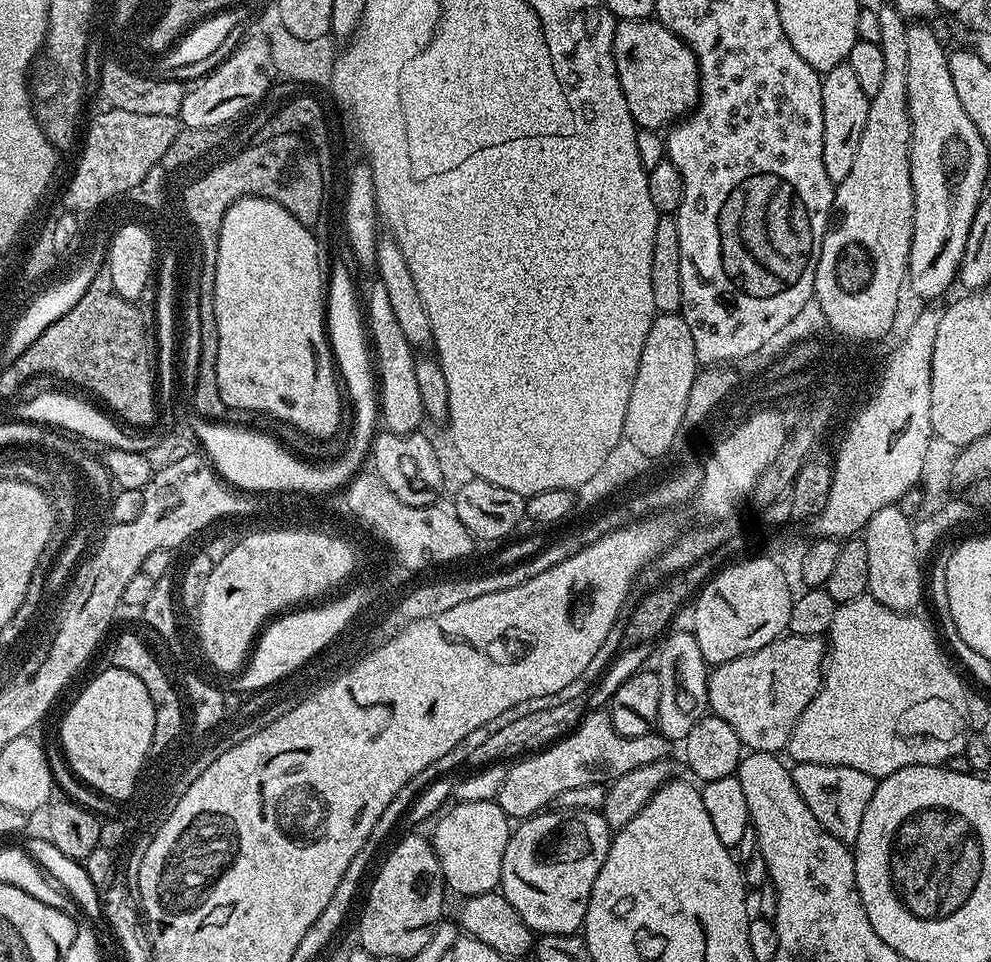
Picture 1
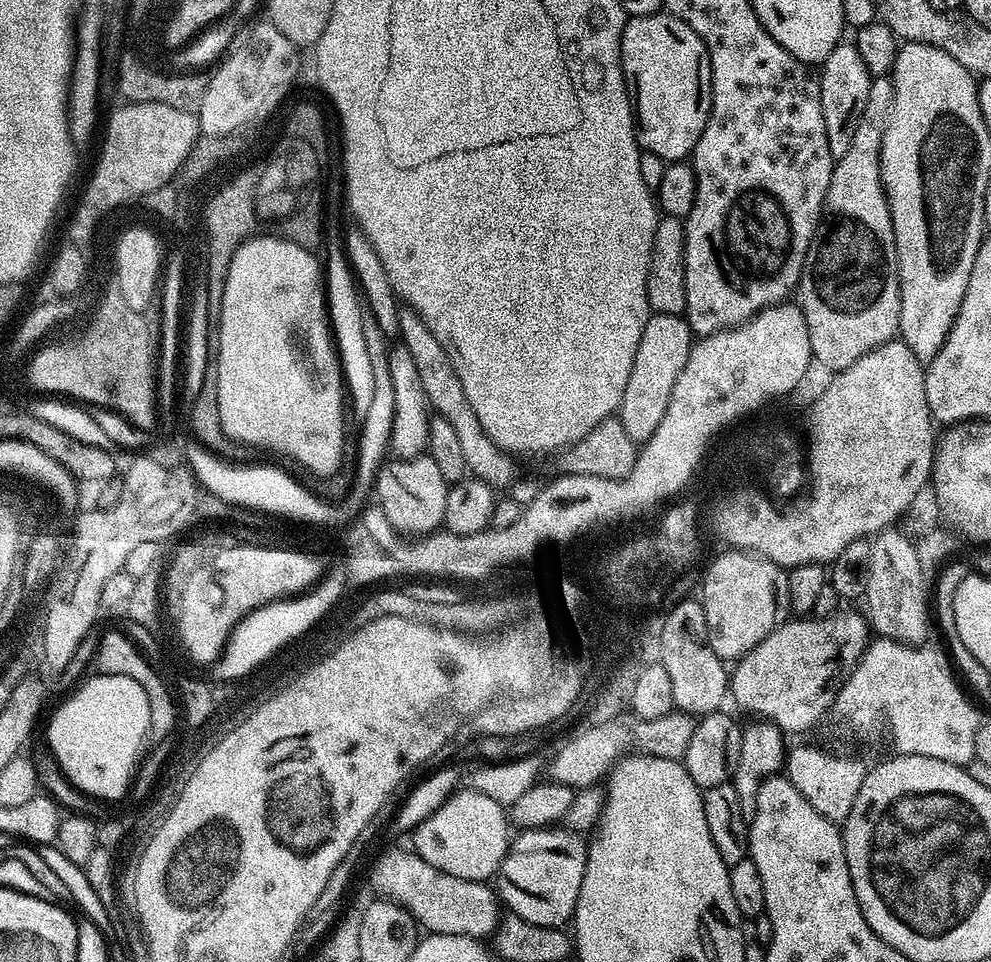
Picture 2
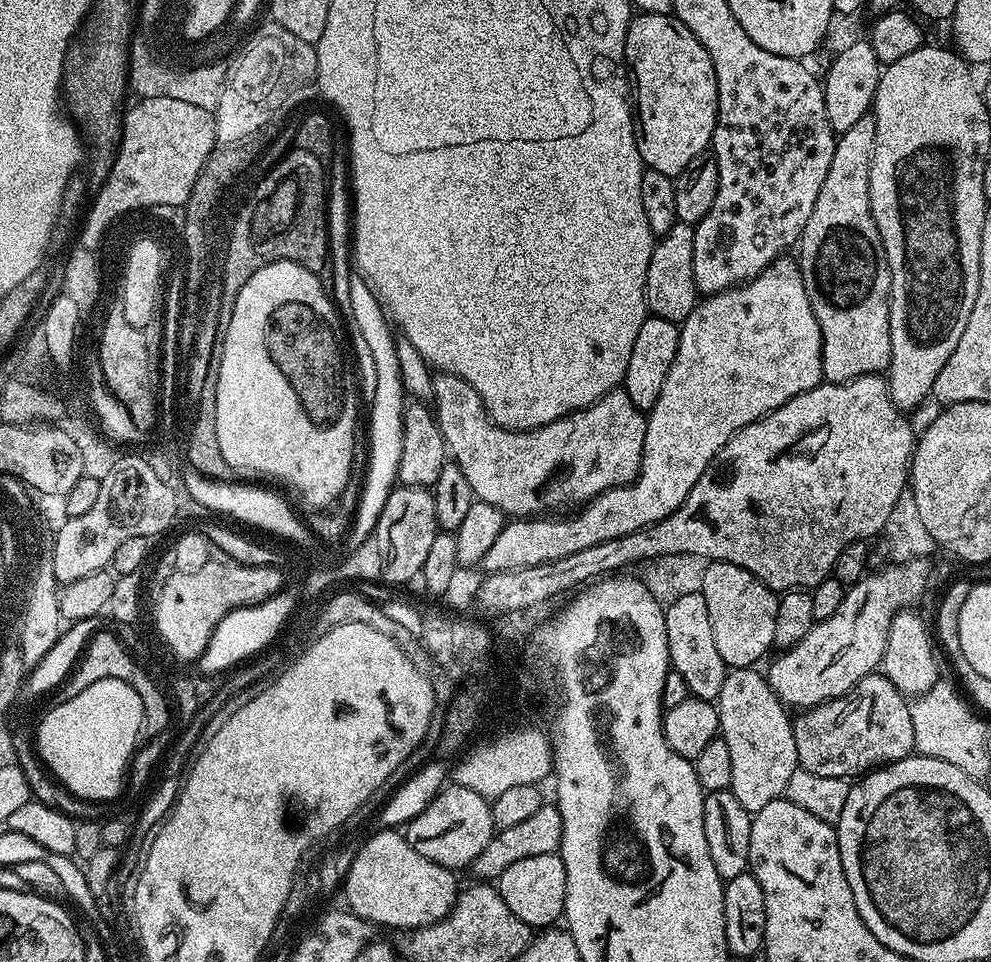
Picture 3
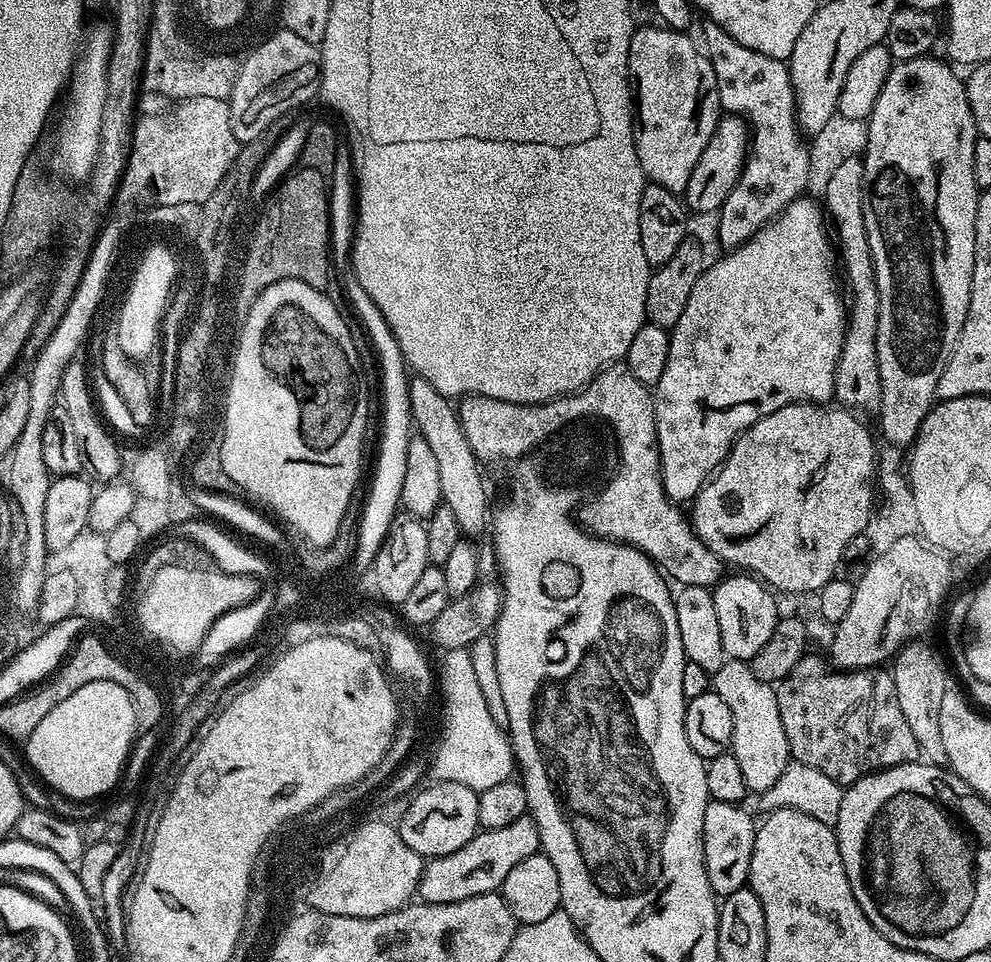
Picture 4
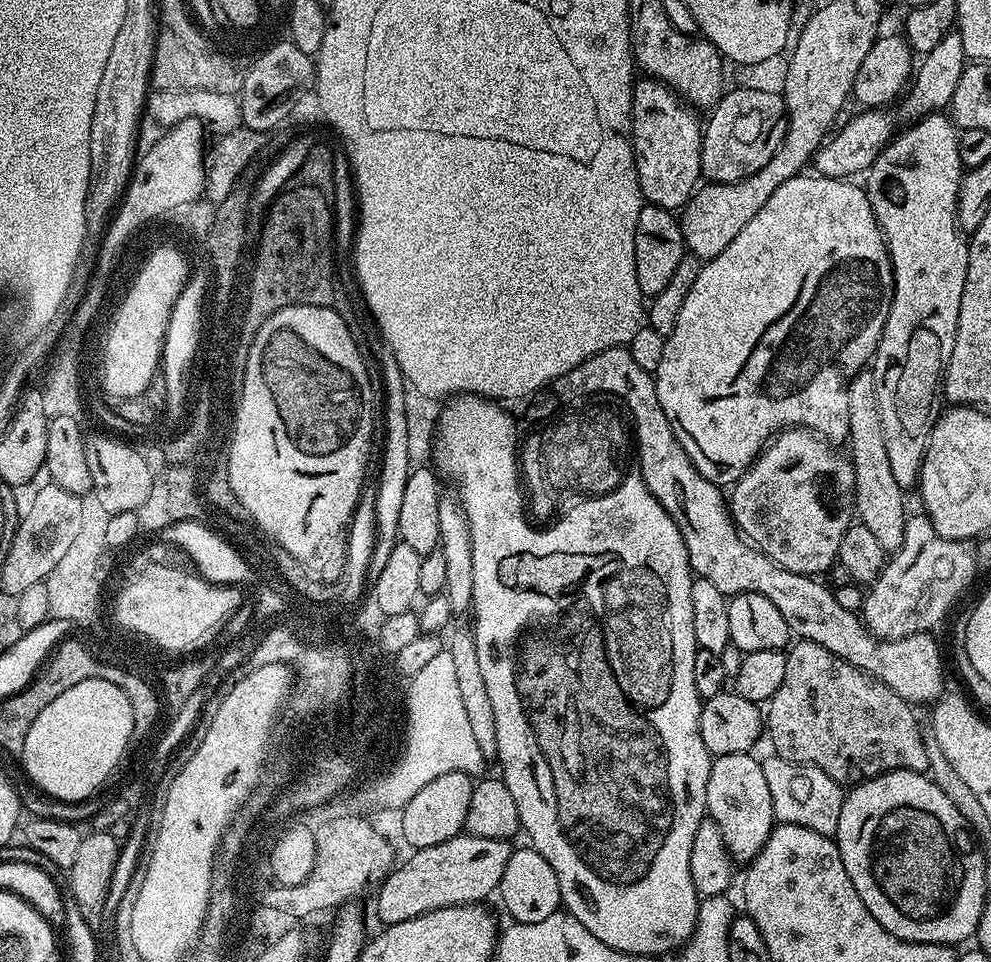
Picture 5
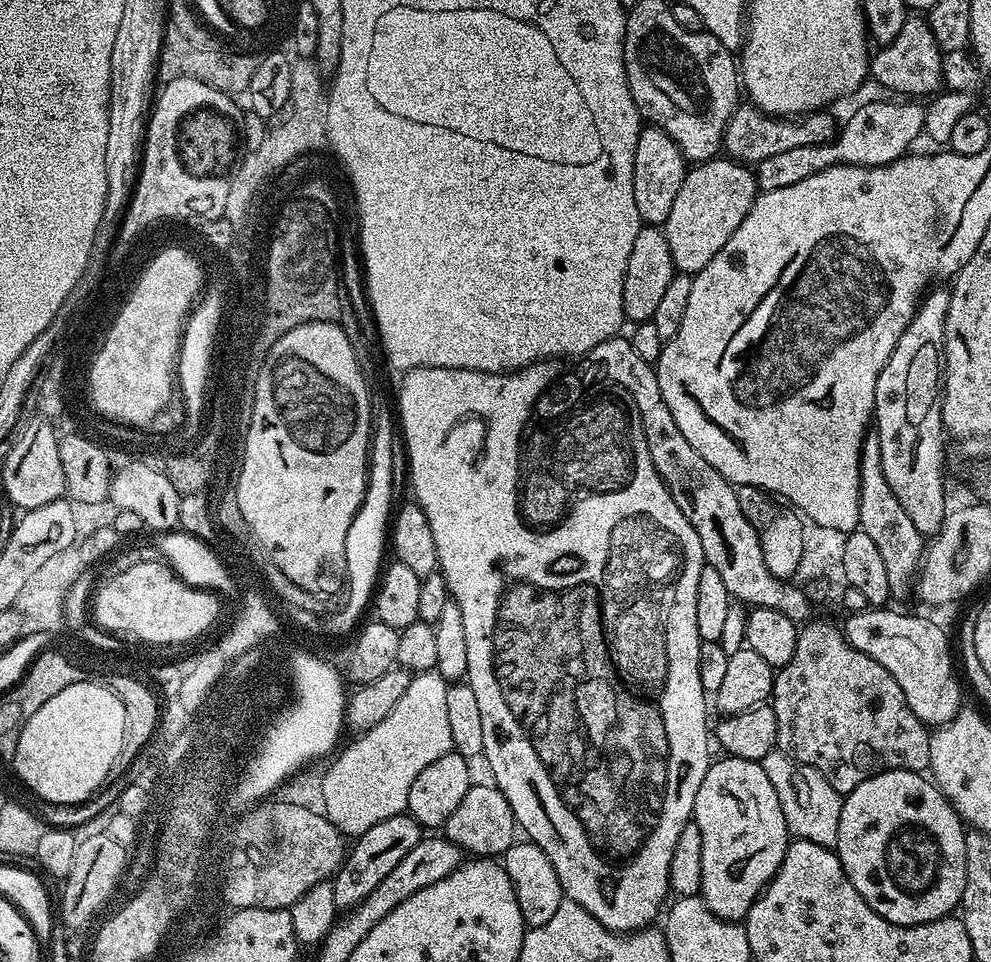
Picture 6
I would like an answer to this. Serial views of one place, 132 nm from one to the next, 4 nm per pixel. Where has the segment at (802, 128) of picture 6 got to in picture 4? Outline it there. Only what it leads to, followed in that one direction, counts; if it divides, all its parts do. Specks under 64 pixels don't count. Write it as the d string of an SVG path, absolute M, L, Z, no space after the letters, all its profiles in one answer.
M725 115L716 125L714 134L710 134L710 142L706 142L706 150L702 150L702 154L698 157L698 162L690 174L690 182L686 182L686 190L682 194L685 205L693 213L719 213L730 190L734 190L734 186L742 174L749 151L750 129L748 124L740 116Z

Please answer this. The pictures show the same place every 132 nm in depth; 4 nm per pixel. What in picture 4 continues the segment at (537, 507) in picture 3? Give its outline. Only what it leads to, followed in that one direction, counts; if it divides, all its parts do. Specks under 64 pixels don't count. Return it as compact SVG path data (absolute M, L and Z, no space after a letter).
M623 363L609 364L584 388L568 392L565 396L555 396L541 404L515 404L498 398L466 396L459 401L458 411L470 450L474 450L477 460L486 466L510 464L516 459L523 461L533 449L563 431L568 420L582 420L590 416L609 420L613 434L620 439L620 465L612 477L607 477L608 485L593 500L588 498L581 503L579 523L593 537L623 542L640 549L673 581L676 579L677 585L712 588L720 583L726 572L724 561L719 560L696 537L685 509L683 512L680 509L683 507L671 500L664 489L653 393L649 385L638 382Z

